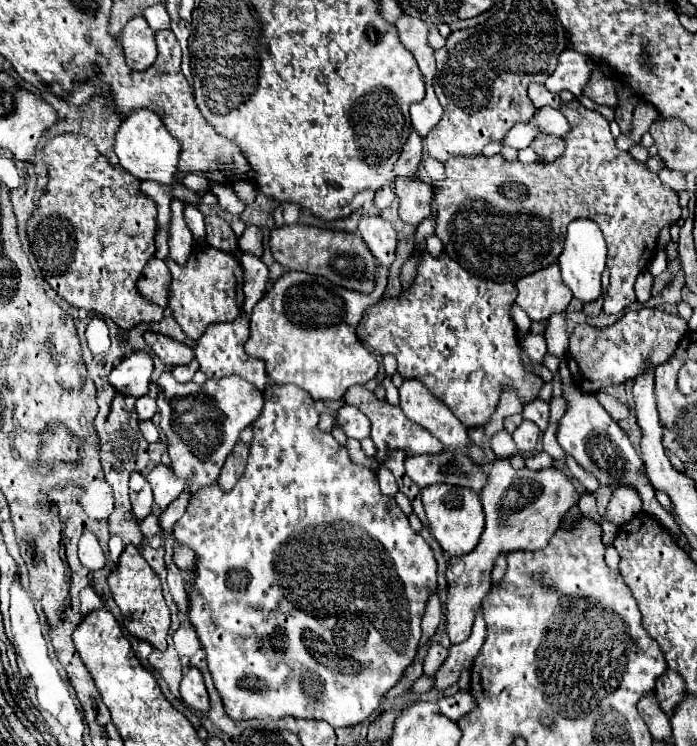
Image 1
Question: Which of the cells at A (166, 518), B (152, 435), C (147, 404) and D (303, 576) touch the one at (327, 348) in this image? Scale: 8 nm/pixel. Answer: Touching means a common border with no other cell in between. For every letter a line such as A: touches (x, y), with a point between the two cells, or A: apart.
A: apart
B: apart
C: apart
D: touches (293, 386)

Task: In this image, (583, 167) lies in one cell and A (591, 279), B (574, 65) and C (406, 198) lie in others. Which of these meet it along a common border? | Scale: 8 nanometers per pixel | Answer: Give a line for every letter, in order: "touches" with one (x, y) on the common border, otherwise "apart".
A: touches (600, 231)
B: touches (548, 90)
C: touches (432, 193)

